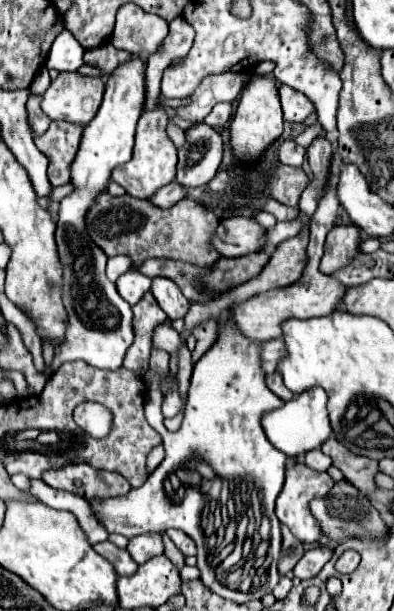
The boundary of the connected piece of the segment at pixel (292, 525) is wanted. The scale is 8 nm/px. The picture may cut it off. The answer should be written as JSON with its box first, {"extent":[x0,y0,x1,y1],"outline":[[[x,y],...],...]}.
{"extent":[276,461,334,545],"outline":[[[296,461],[288,463],[288,467],[286,467],[286,483],[284,483],[284,489],[280,491],[280,495],[276,499],[276,515],[278,515],[280,523],[284,523],[298,541],[310,543],[310,545],[318,543],[322,531],[320,531],[320,525],[314,519],[314,515],[310,513],[308,503],[312,499],[326,497],[332,487],[334,487],[334,481],[330,479],[328,473],[318,473],[318,471],[310,469],[310,467],[306,467],[304,463],[296,463]]]}

